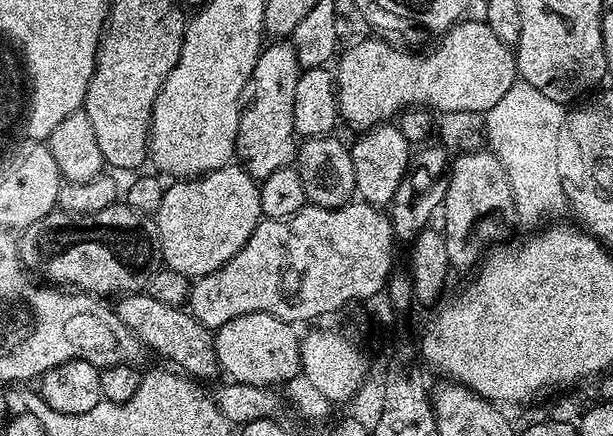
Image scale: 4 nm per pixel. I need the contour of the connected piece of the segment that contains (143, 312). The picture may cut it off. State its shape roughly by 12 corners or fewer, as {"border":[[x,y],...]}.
{"border":[[147,291],[117,299],[149,353],[197,381],[218,376],[213,333]]}

